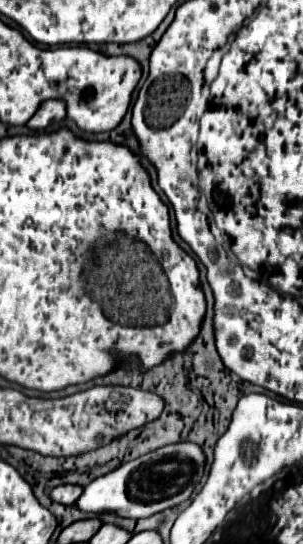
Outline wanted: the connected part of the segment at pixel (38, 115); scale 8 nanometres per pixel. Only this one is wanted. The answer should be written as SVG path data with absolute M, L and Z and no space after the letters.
M45 100L39 110L31 116L27 126L31 130L45 130L53 124L59 124L65 118L65 104L61 100Z

